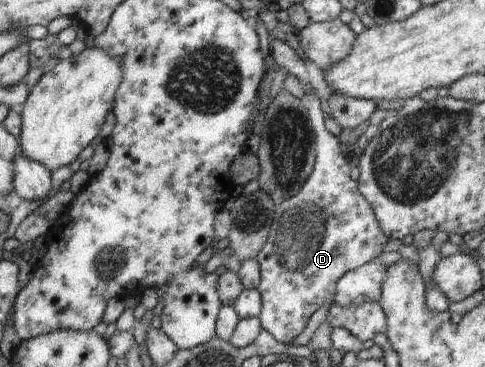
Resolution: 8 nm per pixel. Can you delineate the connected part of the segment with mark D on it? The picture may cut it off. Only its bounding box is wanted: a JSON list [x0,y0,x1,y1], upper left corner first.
[256,39,388,345]

